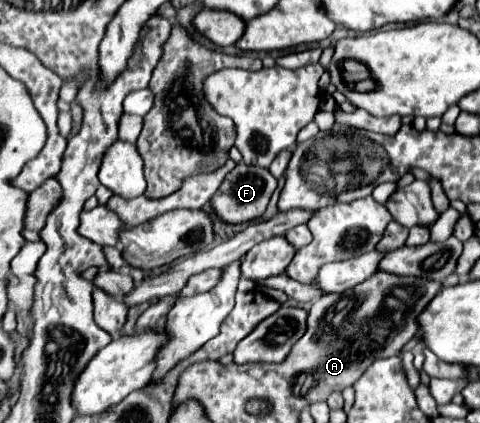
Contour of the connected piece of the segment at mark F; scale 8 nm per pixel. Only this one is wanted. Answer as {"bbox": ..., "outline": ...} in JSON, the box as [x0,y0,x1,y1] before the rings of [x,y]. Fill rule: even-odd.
{"bbox":[212,164,276,224],"outline":[[[236,164],[236,168],[226,176],[220,190],[212,196],[212,210],[218,218],[222,218],[226,224],[240,224],[250,222],[256,218],[262,218],[268,200],[272,192],[276,190],[276,178],[270,174],[268,168],[262,166],[250,166],[250,164]]]}

